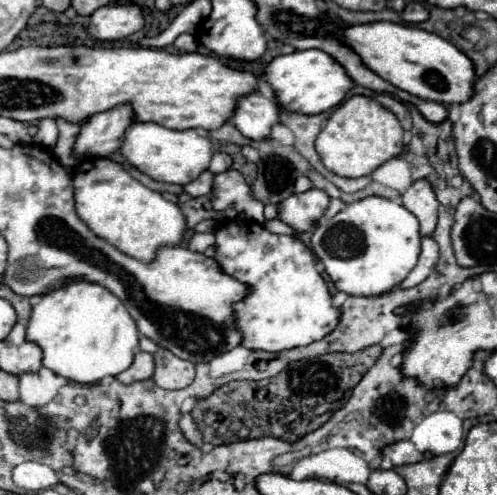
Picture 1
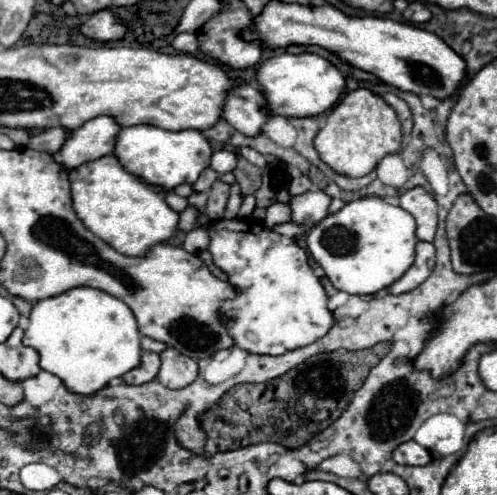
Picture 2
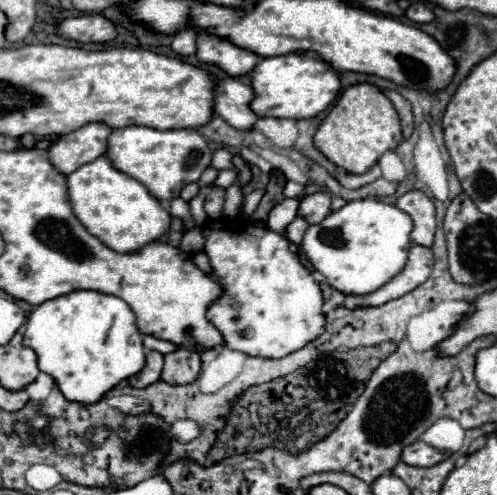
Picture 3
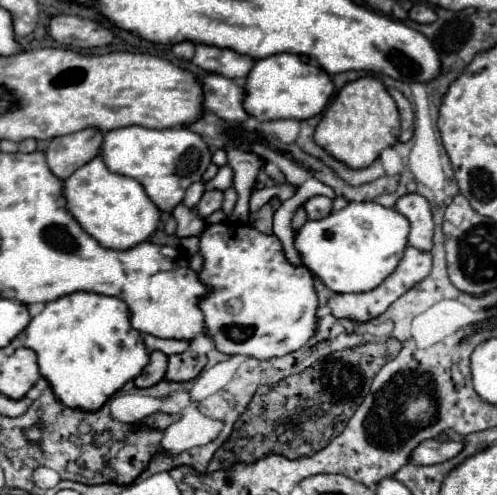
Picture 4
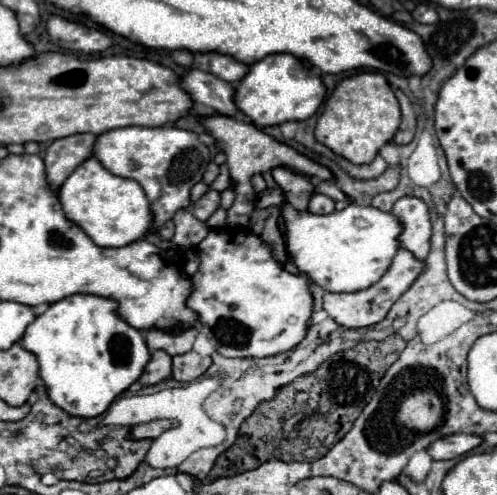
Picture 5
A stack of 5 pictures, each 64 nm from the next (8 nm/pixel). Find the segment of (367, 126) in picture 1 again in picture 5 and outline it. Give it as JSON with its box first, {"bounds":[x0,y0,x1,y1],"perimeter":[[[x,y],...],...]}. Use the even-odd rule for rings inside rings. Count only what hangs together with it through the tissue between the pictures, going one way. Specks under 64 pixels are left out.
{"bounds":[316,72,400,164],"perimeter":[[[362,72],[342,80],[326,100],[324,112],[316,124],[316,140],[328,146],[334,154],[350,160],[352,164],[370,164],[378,150],[392,142],[400,126],[400,106],[380,72]]]}

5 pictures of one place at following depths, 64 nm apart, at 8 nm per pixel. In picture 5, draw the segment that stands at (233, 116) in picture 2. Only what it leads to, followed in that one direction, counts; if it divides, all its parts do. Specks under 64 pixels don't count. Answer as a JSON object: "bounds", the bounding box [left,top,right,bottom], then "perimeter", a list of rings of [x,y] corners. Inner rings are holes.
{"bounds":[182,70,238,116],"perimeter":[[[192,70],[182,76],[182,86],[192,94],[196,104],[204,104],[220,116],[234,116],[238,112],[234,104],[234,84],[228,84],[210,72]]]}

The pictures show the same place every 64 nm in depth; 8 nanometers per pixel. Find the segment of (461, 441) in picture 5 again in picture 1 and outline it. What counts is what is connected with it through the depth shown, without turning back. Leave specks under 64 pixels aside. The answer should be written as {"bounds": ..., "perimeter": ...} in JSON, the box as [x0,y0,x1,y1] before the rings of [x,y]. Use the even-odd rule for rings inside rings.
{"bounds":[380,440,424,466],"perimeter":[[[402,440],[396,444],[388,444],[380,450],[382,458],[390,458],[394,466],[400,464],[412,464],[412,462],[420,462],[424,456],[414,448],[414,444],[410,440]]]}

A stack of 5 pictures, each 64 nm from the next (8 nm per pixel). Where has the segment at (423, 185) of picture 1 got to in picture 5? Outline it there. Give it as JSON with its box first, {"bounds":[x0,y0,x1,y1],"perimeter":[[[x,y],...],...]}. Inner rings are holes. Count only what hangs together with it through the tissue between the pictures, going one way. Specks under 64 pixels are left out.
{"bounds":[392,196,432,260],"perimeter":[[[404,196],[396,200],[392,212],[400,218],[404,232],[400,236],[400,242],[404,248],[408,248],[418,260],[424,260],[430,252],[430,234],[432,234],[432,222],[430,212],[424,200],[416,196]]]}

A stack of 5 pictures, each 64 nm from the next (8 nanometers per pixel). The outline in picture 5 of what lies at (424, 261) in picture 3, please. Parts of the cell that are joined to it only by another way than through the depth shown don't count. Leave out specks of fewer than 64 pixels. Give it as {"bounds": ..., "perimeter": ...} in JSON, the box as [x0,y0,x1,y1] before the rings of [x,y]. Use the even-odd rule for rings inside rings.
{"bounds":[324,248,424,328],"perimeter":[[[400,248],[396,258],[392,260],[392,266],[382,276],[380,282],[376,282],[374,286],[370,286],[366,290],[352,292],[352,294],[326,292],[324,294],[324,310],[328,312],[330,318],[334,318],[340,326],[346,326],[346,328],[366,328],[366,326],[378,324],[388,314],[392,304],[414,284],[414,280],[420,276],[422,270],[424,270],[424,262],[416,260],[416,256],[412,256],[412,252],[408,252],[406,248]]]}

